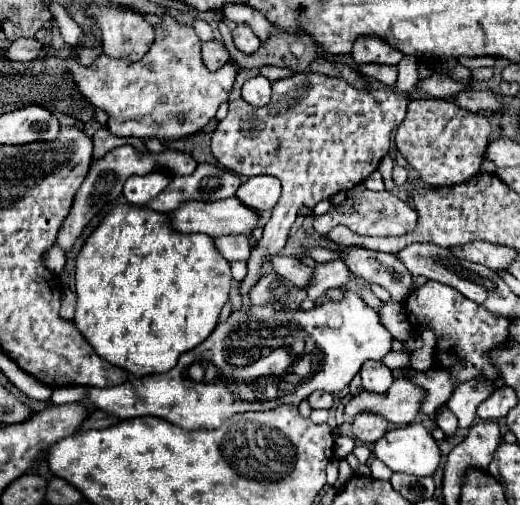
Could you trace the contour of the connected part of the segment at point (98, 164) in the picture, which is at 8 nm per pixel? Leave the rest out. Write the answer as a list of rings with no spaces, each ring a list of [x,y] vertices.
[[[121,145],[113,151],[109,151],[103,159],[97,159],[91,163],[91,169],[85,177],[85,181],[81,183],[77,195],[75,195],[75,201],[73,201],[73,207],[71,207],[71,213],[67,215],[67,219],[63,221],[61,229],[59,229],[59,235],[57,235],[57,243],[61,249],[65,249],[67,253],[71,251],[75,239],[79,237],[79,233],[85,229],[85,225],[95,217],[99,215],[103,209],[111,207],[113,201],[121,195],[121,189],[123,189],[123,183],[131,177],[131,175],[147,175],[147,173],[153,173],[153,171],[169,171],[173,175],[191,175],[191,171],[195,171],[197,167],[197,161],[187,155],[187,153],[181,153],[181,151],[175,151],[175,149],[165,149],[161,153],[153,153],[153,151],[137,151],[133,145]]]

